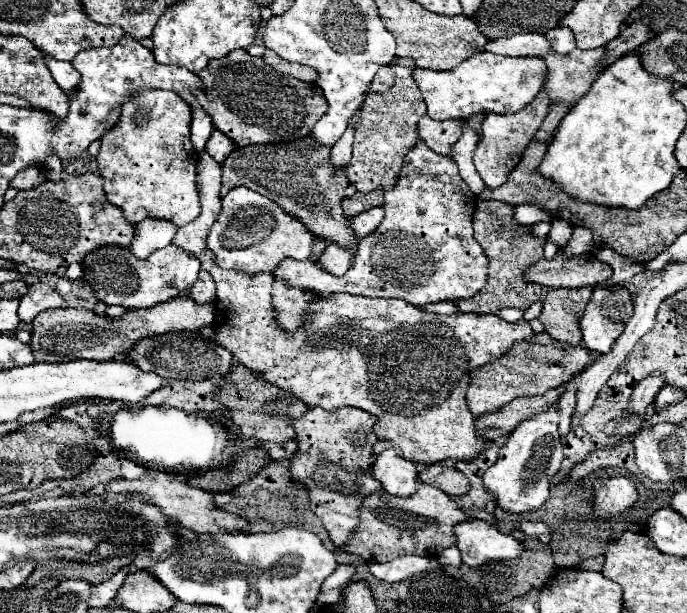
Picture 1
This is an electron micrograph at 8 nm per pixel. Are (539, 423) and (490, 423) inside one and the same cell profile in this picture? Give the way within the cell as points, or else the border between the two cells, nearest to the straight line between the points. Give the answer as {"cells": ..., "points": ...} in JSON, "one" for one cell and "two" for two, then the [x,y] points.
{"cells":"two","points":[[508,436],[514,431],[516,426],[520,425],[520,422],[539,413],[539,411],[546,411],[553,403],[557,403]]}

